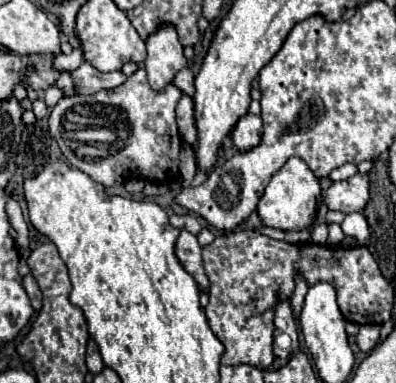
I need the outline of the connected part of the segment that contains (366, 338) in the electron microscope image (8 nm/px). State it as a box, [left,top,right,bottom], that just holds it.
[358,324,380,352]

